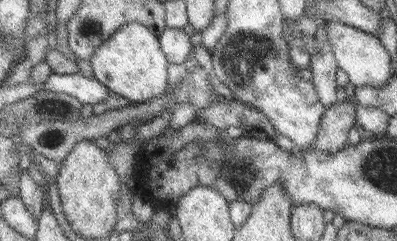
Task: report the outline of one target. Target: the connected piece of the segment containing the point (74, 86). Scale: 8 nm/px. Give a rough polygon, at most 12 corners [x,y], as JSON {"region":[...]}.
{"region":[[81,73],[52,74],[43,92],[67,94],[82,104],[106,98],[100,81]]}

